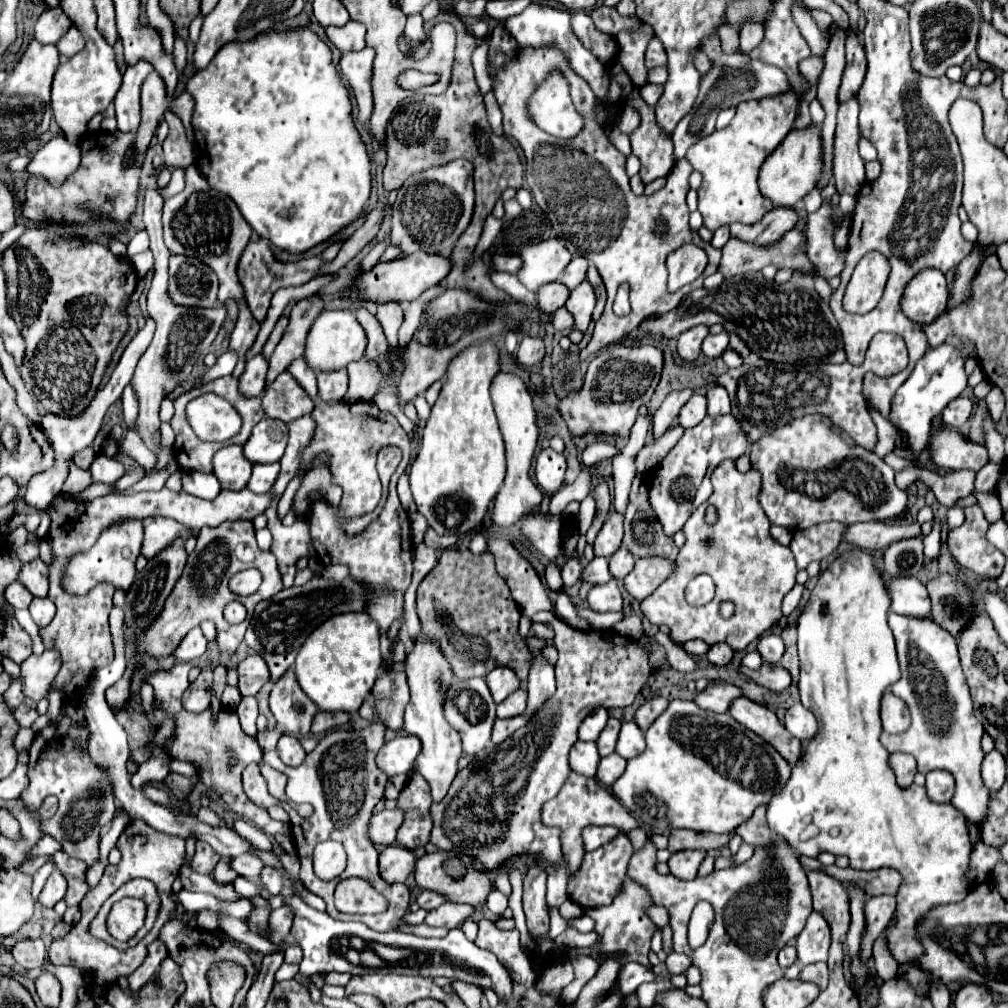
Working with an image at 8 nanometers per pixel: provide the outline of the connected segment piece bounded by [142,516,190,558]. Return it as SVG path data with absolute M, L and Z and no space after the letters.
M154 516L154 518L144 518L142 524L144 524L142 554L146 558L152 558L160 550L164 550L164 546L168 546L168 542L172 542L172 538L176 538L176 534L184 534L184 538L190 536L186 526L182 526L180 522L176 522L172 518Z

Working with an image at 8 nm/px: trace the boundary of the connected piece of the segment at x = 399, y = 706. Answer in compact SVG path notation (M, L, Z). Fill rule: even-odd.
M402 670L382 672L374 686L374 708L378 710L382 722L392 730L402 730L404 708L408 706L408 680Z

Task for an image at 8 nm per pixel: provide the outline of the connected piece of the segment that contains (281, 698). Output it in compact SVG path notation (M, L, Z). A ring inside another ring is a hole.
M288 668L284 676L278 678L278 682L274 684L270 692L270 710L276 718L274 730L270 733L259 732L256 735L262 752L274 750L282 734L308 736L310 724L318 712L316 704L300 690L292 668Z

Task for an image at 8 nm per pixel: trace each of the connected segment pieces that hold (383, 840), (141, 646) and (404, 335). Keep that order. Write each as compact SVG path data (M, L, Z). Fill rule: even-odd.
M380 810L378 814L374 814L368 824L370 842L378 848L394 844L396 830L398 830L402 818L404 818L402 810Z
M226 520L216 528L204 528L198 534L198 544L192 554L188 554L186 568L182 576L178 578L172 594L166 598L160 614L156 620L150 622L148 628L138 630L134 636L134 648L140 658L162 658L172 656L176 646L182 642L182 638L196 626L200 626L204 620L210 620L218 628L218 648L224 660L230 658L230 654L238 648L238 644L244 640L244 632L250 624L246 618L242 624L232 626L224 620L222 610L230 600L240 600L248 608L248 616L254 614L254 606L266 598L272 598L282 590L282 580L278 572L278 564L272 552L260 552L256 538L254 538L254 526L248 520ZM246 568L258 568L262 572L262 584L260 588L250 596L236 596L228 588L230 578Z
M440 286L430 288L428 292L424 292L424 294L422 294L418 300L414 300L414 302L404 302L404 304L402 304L404 322L402 322L400 332L398 332L398 342L400 342L400 346L404 346L404 344L412 338L414 330L416 330L418 324L420 324L420 310L422 310L430 300L434 300L438 292L440 292Z

